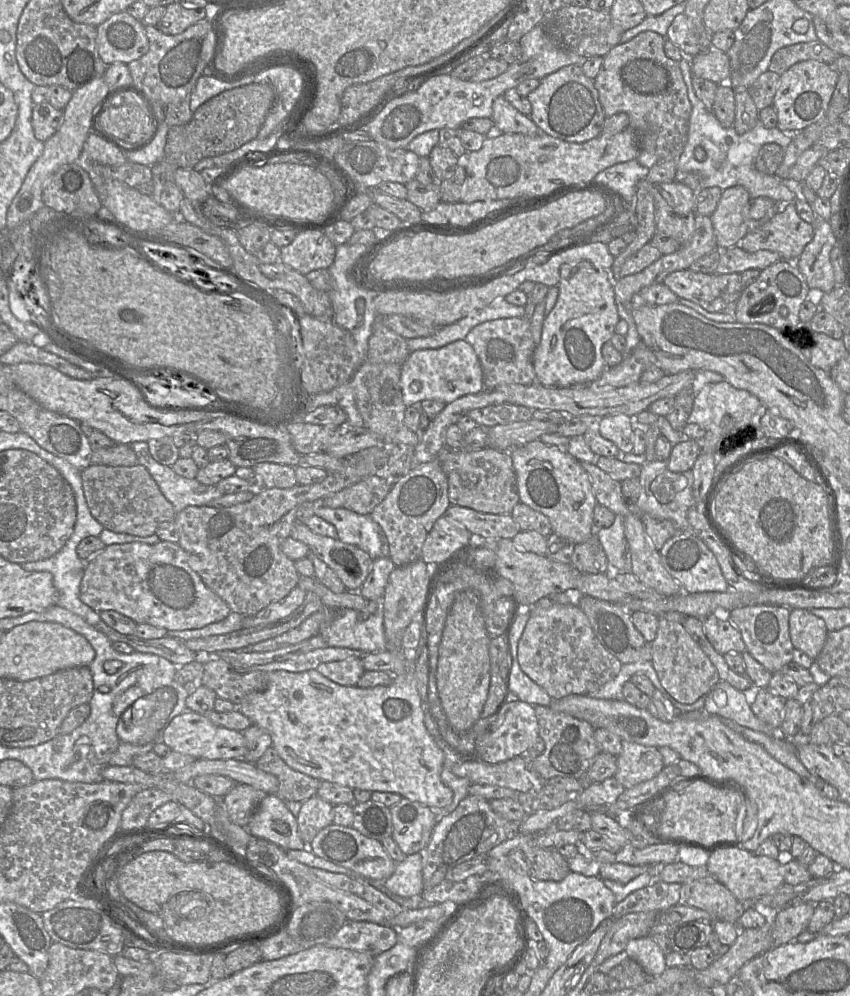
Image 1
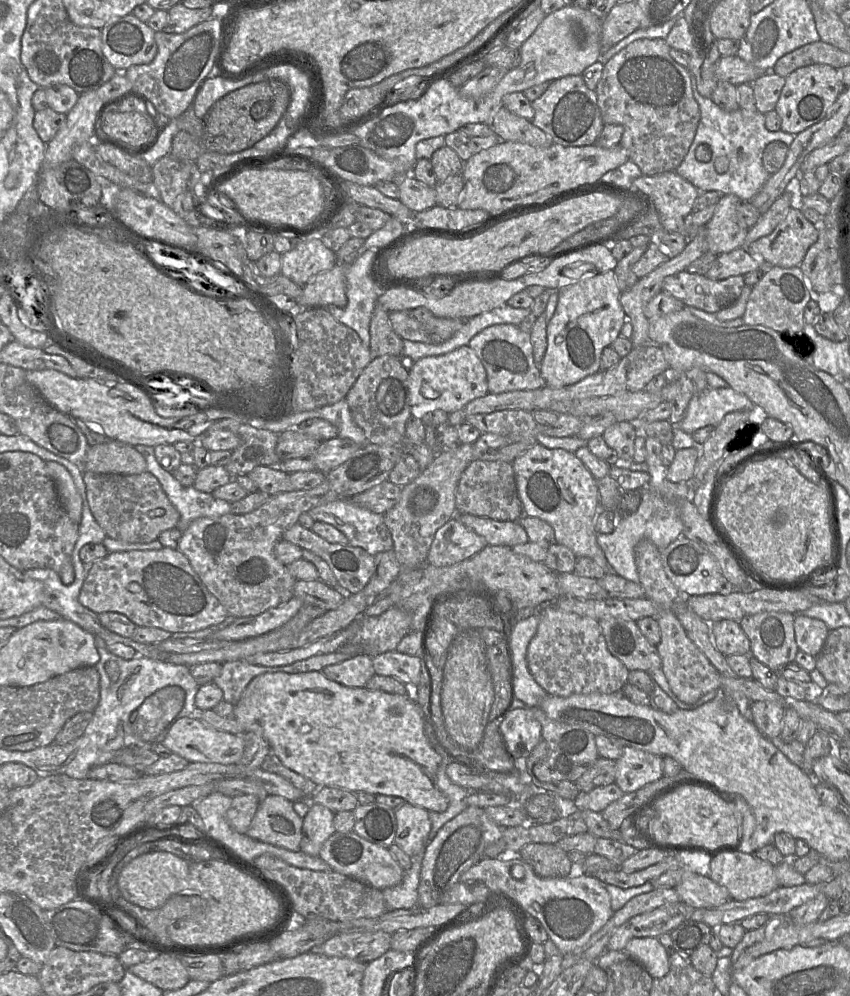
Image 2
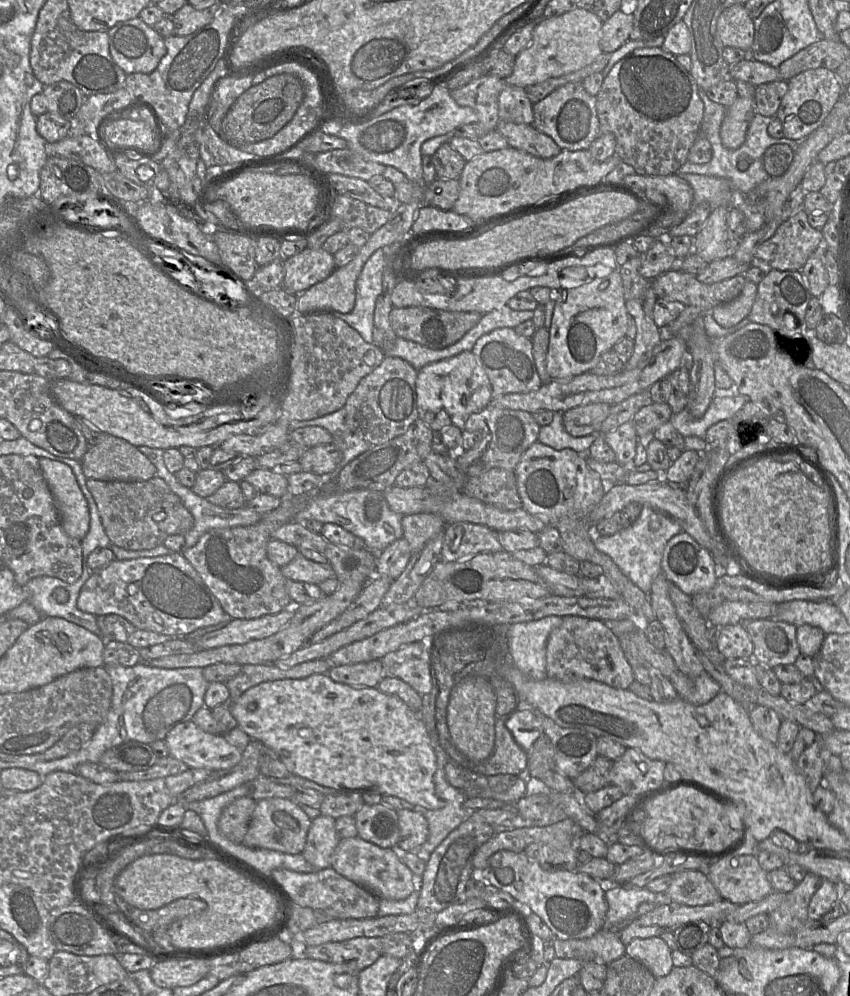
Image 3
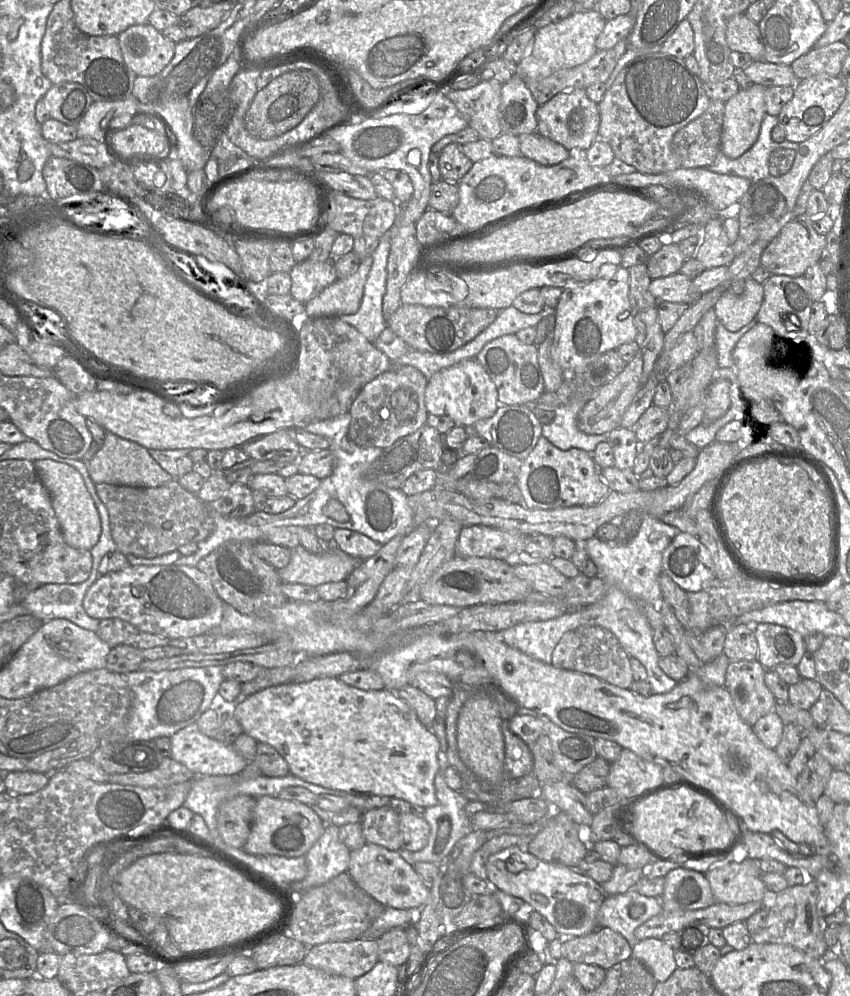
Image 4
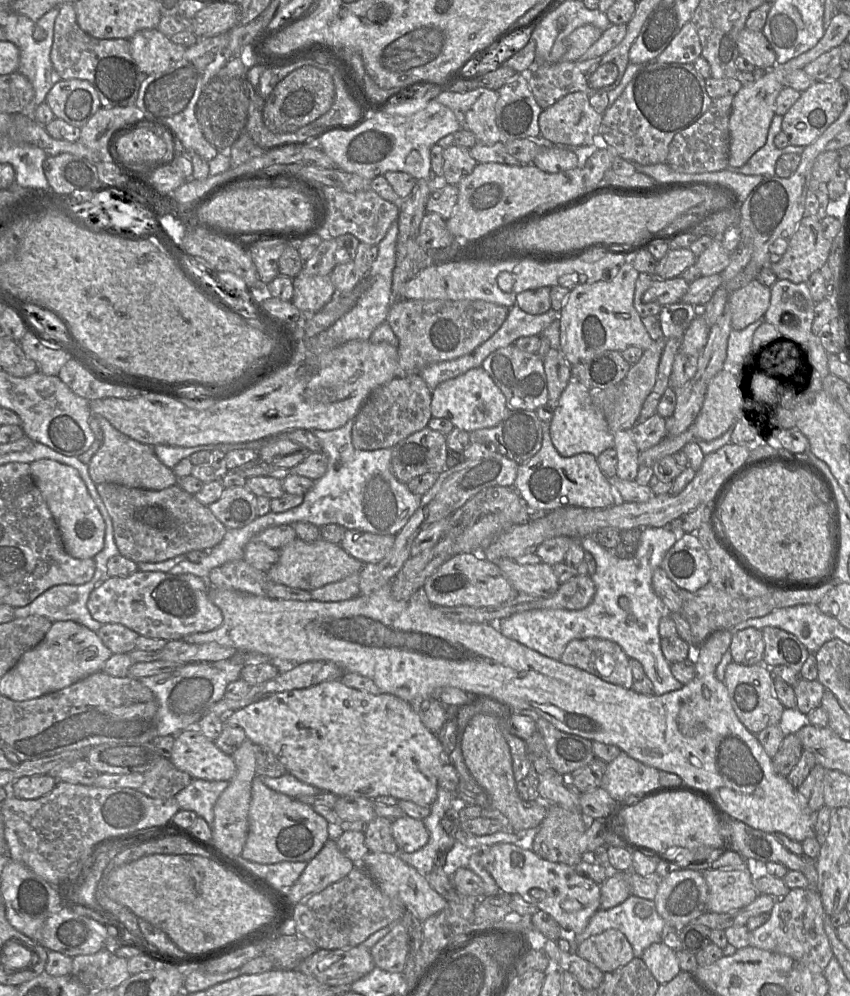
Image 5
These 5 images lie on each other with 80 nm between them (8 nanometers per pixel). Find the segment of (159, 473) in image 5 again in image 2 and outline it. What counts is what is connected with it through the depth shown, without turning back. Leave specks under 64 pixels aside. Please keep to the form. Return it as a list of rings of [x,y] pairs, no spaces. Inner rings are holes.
[[[110,440],[90,446],[82,468],[84,471],[100,474],[133,475],[147,471],[147,463],[135,447],[118,440]]]

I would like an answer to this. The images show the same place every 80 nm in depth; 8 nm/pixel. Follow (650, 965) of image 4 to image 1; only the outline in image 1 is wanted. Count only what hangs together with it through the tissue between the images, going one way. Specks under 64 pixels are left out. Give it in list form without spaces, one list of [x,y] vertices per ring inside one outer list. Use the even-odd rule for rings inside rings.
[[[651,936],[628,941],[625,947],[628,958],[636,961],[648,976],[662,974],[666,968],[666,958]]]

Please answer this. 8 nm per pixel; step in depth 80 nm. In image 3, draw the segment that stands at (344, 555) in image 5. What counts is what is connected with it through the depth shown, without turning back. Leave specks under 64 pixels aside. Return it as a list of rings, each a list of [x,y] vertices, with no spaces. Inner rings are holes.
[[[299,554],[281,569],[282,575],[291,581],[319,585],[323,581],[335,578],[335,573],[329,563],[319,564]]]

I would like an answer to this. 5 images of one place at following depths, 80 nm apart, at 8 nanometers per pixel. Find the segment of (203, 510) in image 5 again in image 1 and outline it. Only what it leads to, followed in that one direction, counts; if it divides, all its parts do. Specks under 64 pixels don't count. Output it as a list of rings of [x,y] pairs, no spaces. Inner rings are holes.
[[[91,464],[81,472],[84,496],[92,516],[104,526],[118,533],[150,536],[160,523],[175,517],[173,505],[160,491],[148,470],[141,464],[107,466]]]

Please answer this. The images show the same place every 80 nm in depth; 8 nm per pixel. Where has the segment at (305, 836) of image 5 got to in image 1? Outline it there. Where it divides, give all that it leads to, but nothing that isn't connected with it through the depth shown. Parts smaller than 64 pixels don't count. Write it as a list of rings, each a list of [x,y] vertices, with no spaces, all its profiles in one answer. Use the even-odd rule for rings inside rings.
[[[276,794],[265,795],[251,816],[246,829],[253,837],[275,843],[284,850],[303,850],[307,847],[299,833],[297,818],[287,808],[285,801]]]

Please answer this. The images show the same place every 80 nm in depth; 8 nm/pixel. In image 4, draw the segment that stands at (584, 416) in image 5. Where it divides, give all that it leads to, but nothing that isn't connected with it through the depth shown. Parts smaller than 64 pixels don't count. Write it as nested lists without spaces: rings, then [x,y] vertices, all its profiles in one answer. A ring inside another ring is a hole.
[[[575,395],[567,403],[555,408],[555,418],[550,424],[542,426],[542,436],[560,450],[566,451],[571,448],[577,448],[592,455],[598,443],[607,441],[607,435],[586,434],[578,428],[578,414],[587,402],[588,400],[585,400],[582,395]]]

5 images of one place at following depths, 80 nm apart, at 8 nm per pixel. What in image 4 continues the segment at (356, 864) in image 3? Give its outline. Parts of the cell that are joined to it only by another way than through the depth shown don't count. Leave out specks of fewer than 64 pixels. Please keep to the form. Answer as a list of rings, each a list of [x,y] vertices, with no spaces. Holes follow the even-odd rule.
[[[367,843],[350,851],[347,873],[354,883],[385,907],[420,910],[429,900],[430,889],[423,883],[413,865],[405,861],[397,851]]]

